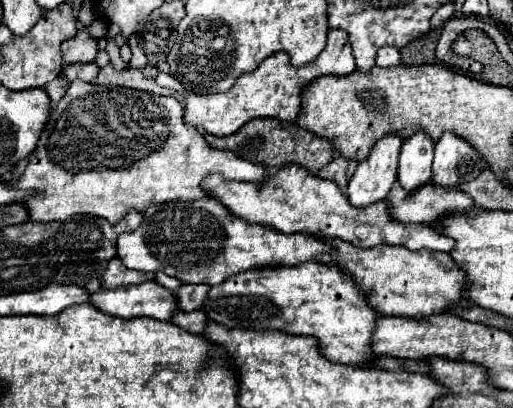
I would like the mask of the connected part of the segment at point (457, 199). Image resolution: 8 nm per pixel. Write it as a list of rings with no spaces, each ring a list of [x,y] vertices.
[[[395,183],[387,195],[389,213],[401,223],[437,225],[443,215],[467,211],[471,205],[473,201],[463,191],[447,189],[435,183],[427,183],[413,193],[407,193],[399,183]]]

